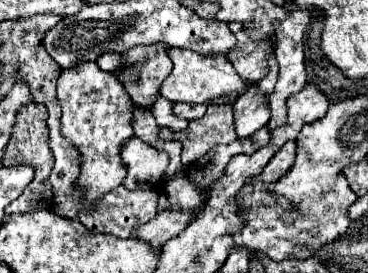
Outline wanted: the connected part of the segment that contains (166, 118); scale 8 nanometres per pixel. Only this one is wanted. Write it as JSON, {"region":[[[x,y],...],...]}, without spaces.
{"region":[[[162,95],[156,97],[156,101],[150,105],[150,113],[154,115],[158,127],[170,127],[172,131],[182,131],[186,129],[186,119],[180,119],[172,113],[172,103],[168,99],[164,99]]]}

